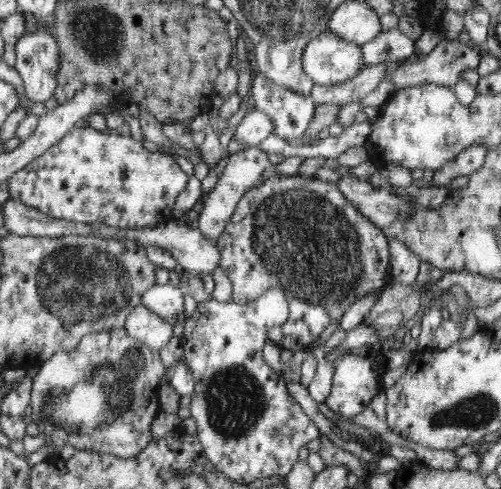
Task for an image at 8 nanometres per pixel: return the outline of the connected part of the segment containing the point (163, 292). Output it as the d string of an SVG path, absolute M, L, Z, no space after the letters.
M154 284L141 297L141 304L150 309L168 323L174 325L185 322L184 314L184 290L181 287Z

